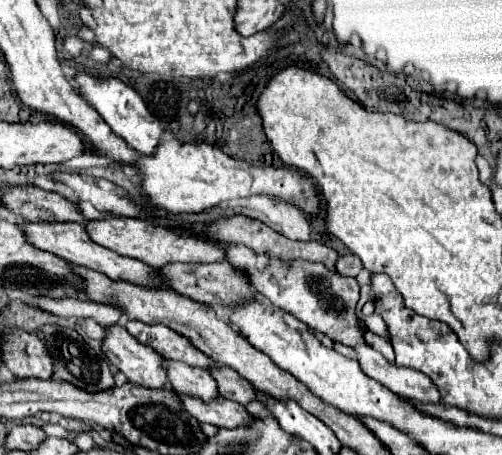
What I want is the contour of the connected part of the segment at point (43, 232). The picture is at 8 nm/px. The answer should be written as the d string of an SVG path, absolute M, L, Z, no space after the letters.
M42 220L42 222L16 222L16 224L22 226L26 242L32 244L34 248L38 248L38 250L56 254L58 258L62 258L62 260L66 260L70 264L102 272L102 274L106 274L106 276L110 276L114 280L130 280L134 284L152 284L152 286L162 288L156 268L144 266L140 260L126 258L126 256L120 256L120 254L116 254L116 252L112 252L108 248L102 248L100 244L92 242L90 236L86 234L86 230L76 222L48 222L48 220Z

